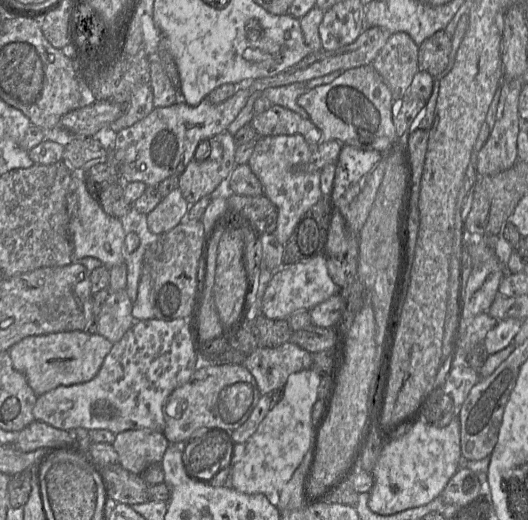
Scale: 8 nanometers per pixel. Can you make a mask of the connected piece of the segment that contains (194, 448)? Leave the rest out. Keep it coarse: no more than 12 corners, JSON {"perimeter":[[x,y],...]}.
{"perimeter":[[209,428],[182,444],[187,474],[210,481],[232,466],[230,432]]}

